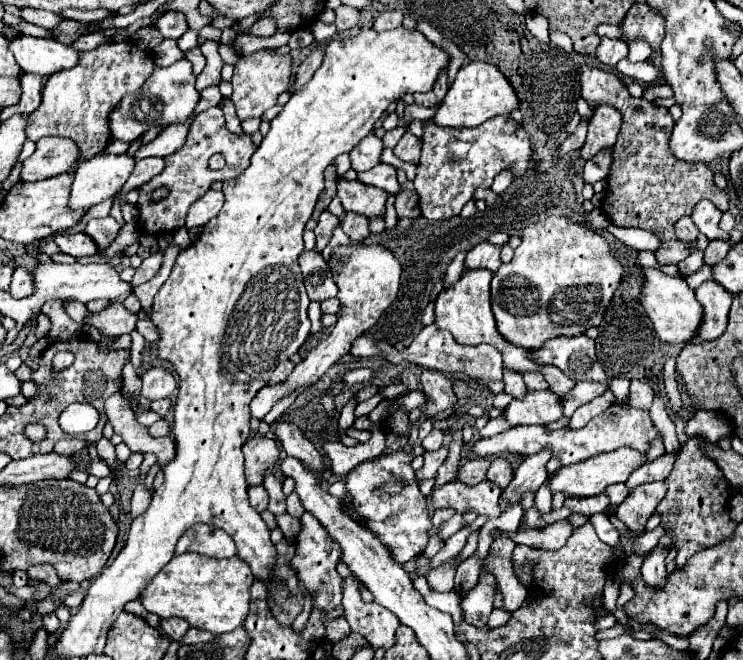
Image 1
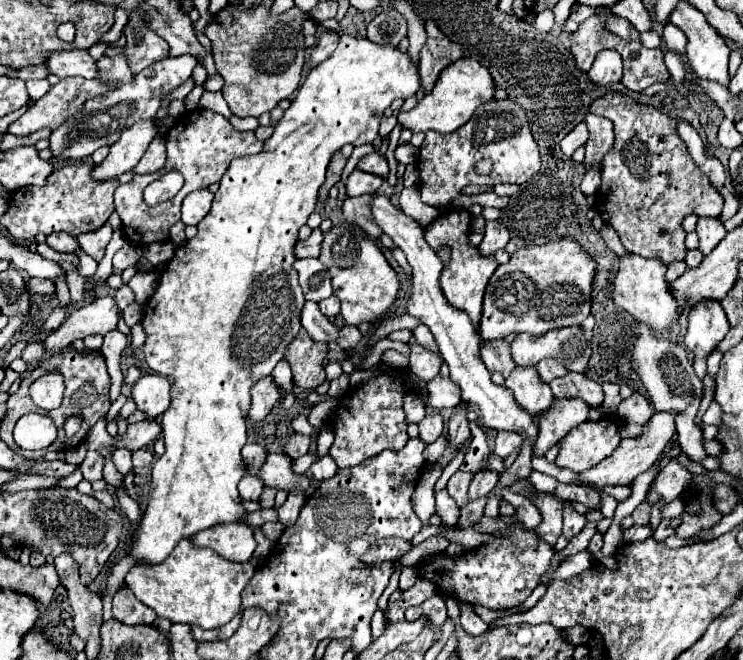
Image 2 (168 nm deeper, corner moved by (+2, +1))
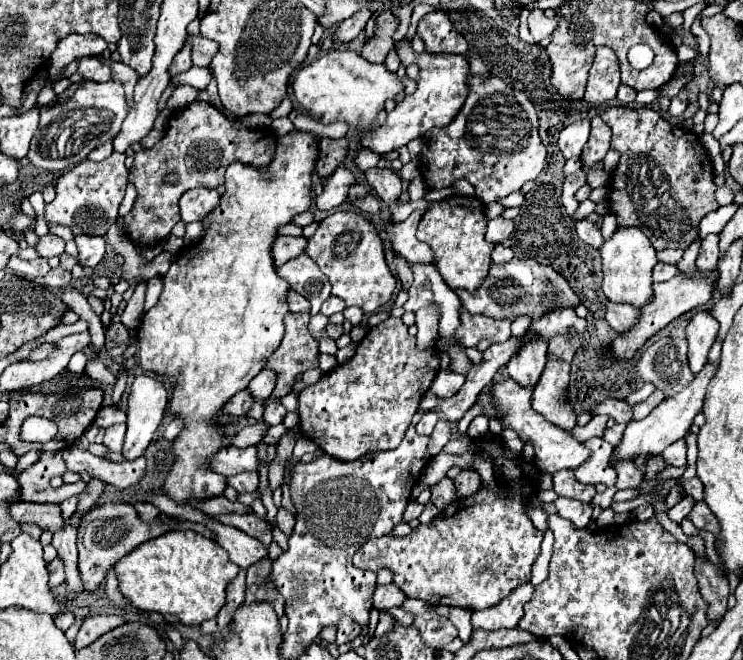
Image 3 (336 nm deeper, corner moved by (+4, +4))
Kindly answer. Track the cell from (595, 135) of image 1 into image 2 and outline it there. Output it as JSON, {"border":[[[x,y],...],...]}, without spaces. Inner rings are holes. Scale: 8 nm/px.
{"border":[[[588,114],[586,124],[588,124],[588,130],[590,130],[590,138],[588,138],[586,146],[584,146],[586,148],[584,164],[598,164],[614,144],[612,122],[602,118],[602,116]]]}

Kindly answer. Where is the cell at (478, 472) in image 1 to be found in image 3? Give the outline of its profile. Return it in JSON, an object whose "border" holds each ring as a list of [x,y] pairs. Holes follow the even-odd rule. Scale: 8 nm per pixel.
{"border":[[[444,477],[438,485],[432,487],[432,501],[440,511],[446,509],[456,497],[458,497],[456,495],[456,485],[454,485],[454,481],[450,477]]]}

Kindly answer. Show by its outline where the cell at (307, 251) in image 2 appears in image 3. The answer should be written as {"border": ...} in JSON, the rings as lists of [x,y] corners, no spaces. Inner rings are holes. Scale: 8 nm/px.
{"border":[[[276,237],[274,245],[272,245],[272,257],[274,257],[274,265],[284,265],[286,261],[298,257],[304,249],[306,249],[308,239],[306,237]]]}

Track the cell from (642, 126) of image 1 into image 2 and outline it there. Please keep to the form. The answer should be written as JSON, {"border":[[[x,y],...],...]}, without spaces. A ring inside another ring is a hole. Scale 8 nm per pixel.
{"border":[[[608,92],[606,96],[598,98],[590,106],[590,112],[608,118],[614,124],[614,134],[616,134],[612,150],[602,160],[602,184],[600,184],[600,190],[596,192],[598,214],[606,224],[616,228],[628,252],[644,258],[658,258],[664,264],[670,264],[674,260],[684,260],[686,232],[682,228],[682,220],[688,214],[720,216],[724,200],[718,194],[718,190],[710,184],[708,176],[702,174],[698,164],[692,160],[690,152],[686,150],[686,144],[676,132],[678,122],[662,114],[654,106],[644,106],[644,104],[638,106],[634,100],[630,100],[620,92]]]}

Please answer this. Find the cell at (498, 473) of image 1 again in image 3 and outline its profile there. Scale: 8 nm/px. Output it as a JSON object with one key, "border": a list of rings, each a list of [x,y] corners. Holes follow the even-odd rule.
{"border":[[[468,469],[468,471],[462,471],[462,473],[454,479],[454,483],[456,483],[458,495],[460,495],[460,497],[468,497],[468,495],[476,493],[476,489],[480,489],[482,479],[480,479],[480,475],[478,475],[476,471]]]}

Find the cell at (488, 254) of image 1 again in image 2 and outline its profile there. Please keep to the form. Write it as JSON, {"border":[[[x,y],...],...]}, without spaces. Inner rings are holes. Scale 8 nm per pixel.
{"border":[[[488,220],[488,222],[486,222],[484,240],[482,240],[482,244],[480,244],[478,248],[482,250],[484,256],[488,256],[488,254],[494,254],[496,250],[504,248],[504,246],[508,244],[508,240],[510,240],[510,234],[508,234],[506,226],[500,224],[500,222],[492,222],[492,220]]]}

